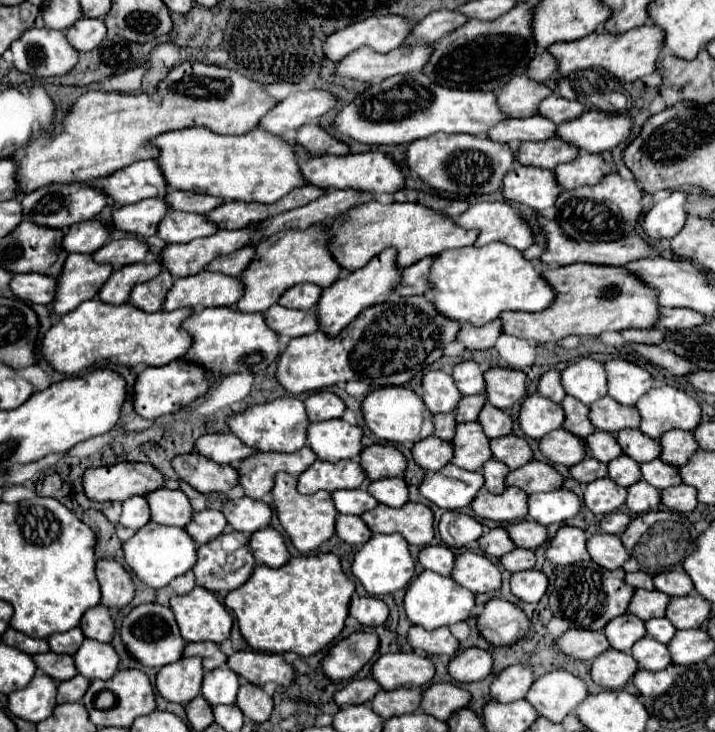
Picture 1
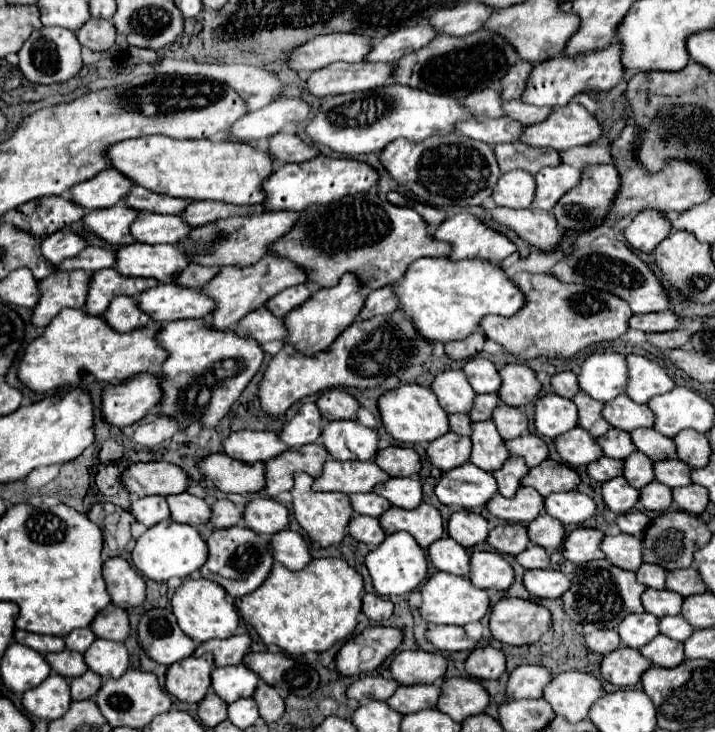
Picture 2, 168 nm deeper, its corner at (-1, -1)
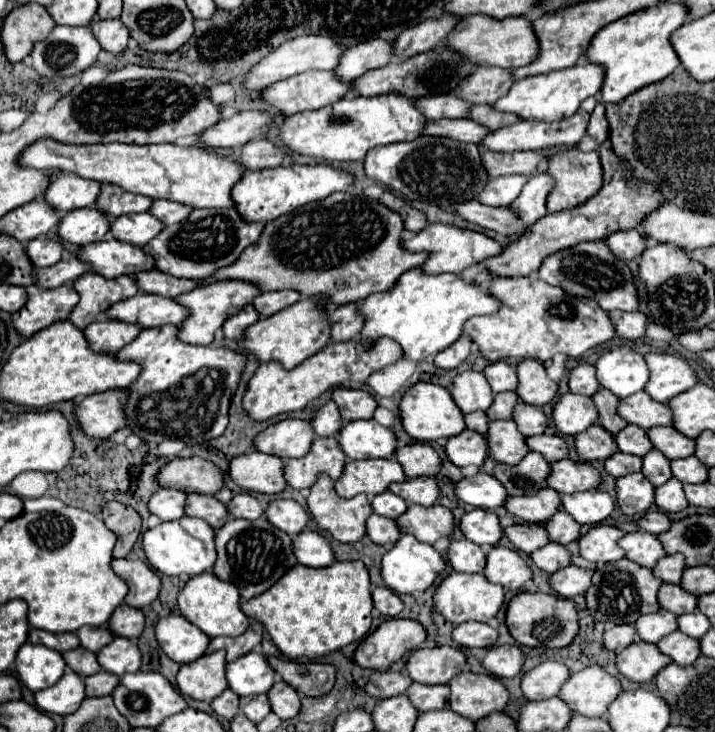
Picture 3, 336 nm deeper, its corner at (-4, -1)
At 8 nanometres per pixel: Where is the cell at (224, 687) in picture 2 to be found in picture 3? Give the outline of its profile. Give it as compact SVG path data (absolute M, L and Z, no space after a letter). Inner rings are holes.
M248 652L226 666L226 680L228 688L234 690L234 694L252 696L266 694L272 688L276 674L268 666L266 656Z

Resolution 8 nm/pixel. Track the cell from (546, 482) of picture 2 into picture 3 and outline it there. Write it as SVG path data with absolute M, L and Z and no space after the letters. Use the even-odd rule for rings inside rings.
M558 460L552 464L550 478L546 484L560 492L560 494L572 494L572 492L584 492L598 488L600 474L598 470L588 462L572 462L572 460Z

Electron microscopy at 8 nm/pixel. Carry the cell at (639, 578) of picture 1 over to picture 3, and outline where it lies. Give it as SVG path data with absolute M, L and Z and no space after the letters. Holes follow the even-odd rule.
M672 554L672 556L660 558L660 562L652 568L652 572L654 572L654 576L660 578L662 582L678 584L684 566L686 566L686 564L684 564L684 560L682 560L682 554Z

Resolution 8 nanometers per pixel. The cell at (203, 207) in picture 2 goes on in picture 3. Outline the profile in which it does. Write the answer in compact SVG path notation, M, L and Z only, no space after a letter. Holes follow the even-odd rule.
M154 200L150 214L154 214L158 220L162 220L166 226L174 222L182 222L184 218L190 216L194 208L190 206L178 206L178 202L166 202L166 200Z

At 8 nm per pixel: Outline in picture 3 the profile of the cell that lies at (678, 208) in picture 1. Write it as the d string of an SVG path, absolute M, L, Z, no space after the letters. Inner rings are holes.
M618 230L606 238L610 250L624 260L638 258L642 254L642 250L646 248L646 240L648 238L642 238L642 234L638 230L626 230L626 232Z

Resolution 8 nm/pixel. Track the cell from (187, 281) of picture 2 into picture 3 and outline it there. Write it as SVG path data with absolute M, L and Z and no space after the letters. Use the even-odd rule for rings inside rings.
M150 270L150 272L136 274L136 280L138 280L140 290L144 290L148 294L168 296L168 298L178 298L180 294L190 292L190 290L194 290L202 284L200 280L174 278L172 274L166 274L166 272L160 272L160 270Z

